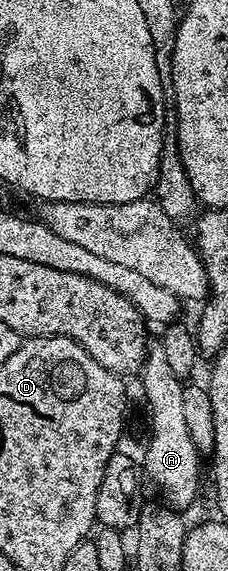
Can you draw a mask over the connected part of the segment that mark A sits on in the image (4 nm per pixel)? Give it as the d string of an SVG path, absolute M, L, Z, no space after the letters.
M155 343L147 350L147 356L143 358L143 397L147 400L147 409L151 412L151 438L147 441L147 454L141 457L141 465L145 470L145 477L159 488L159 493L164 502L176 511L184 511L195 501L195 496L199 493L199 461L201 454L197 447L193 447L193 439L189 439L189 430L183 418L183 394L184 382L169 368L169 363L165 360L165 351L162 344Z

